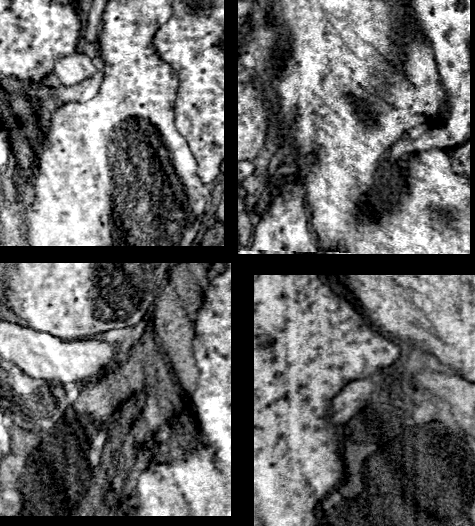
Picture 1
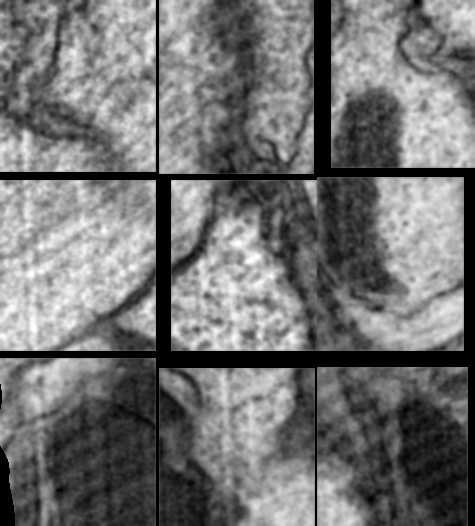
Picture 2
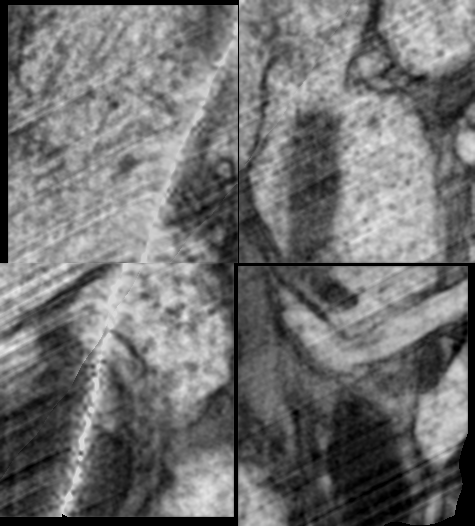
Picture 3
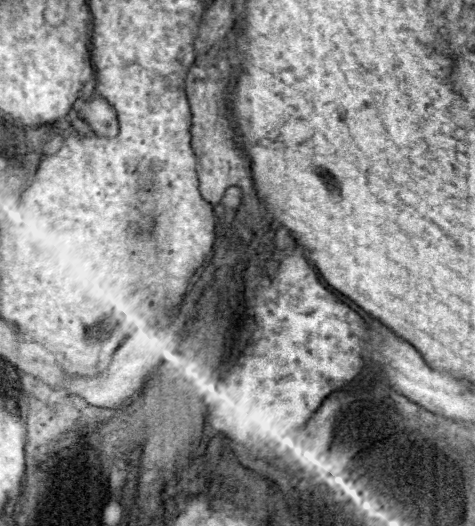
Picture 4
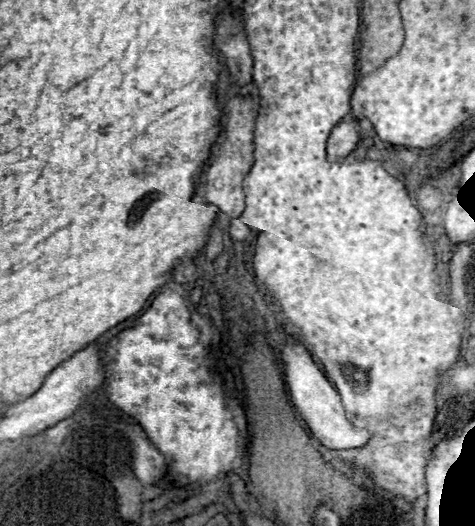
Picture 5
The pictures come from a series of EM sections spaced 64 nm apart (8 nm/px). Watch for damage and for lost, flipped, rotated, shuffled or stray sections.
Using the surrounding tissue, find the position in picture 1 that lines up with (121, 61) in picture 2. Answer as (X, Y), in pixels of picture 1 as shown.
(371, 78)

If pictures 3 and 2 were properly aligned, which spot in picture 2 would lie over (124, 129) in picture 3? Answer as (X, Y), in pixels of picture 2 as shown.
(167, 107)

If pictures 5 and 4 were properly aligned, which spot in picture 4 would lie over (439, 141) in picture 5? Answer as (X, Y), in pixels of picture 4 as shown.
(5, 120)

